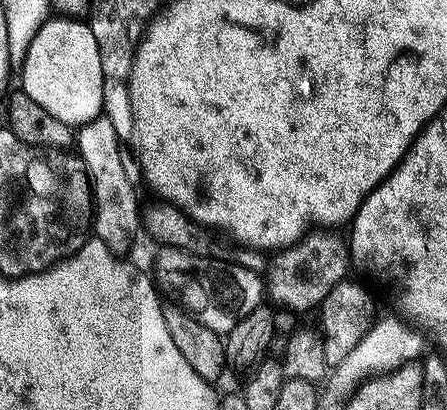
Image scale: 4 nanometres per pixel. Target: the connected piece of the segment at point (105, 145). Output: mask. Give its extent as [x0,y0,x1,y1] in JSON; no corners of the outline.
[75,115,141,255]

